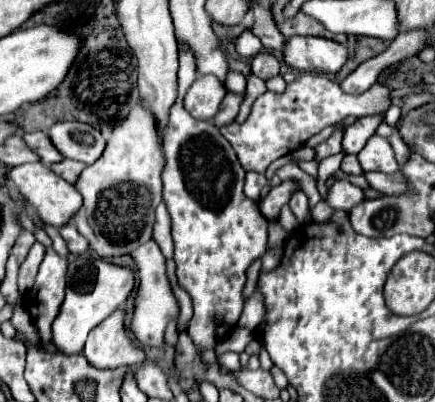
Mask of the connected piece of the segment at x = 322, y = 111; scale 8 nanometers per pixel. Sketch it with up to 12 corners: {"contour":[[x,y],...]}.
{"contour":[[319,73],[265,91],[245,123],[221,127],[245,171],[265,173],[345,117],[391,107]]}

